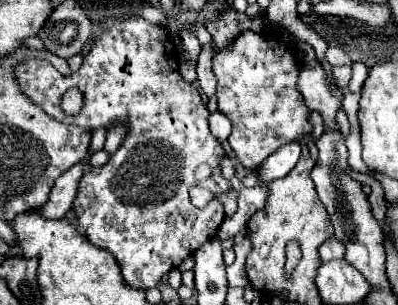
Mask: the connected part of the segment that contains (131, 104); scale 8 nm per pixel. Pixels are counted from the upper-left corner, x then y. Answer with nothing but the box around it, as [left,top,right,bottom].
[16,17,230,289]

